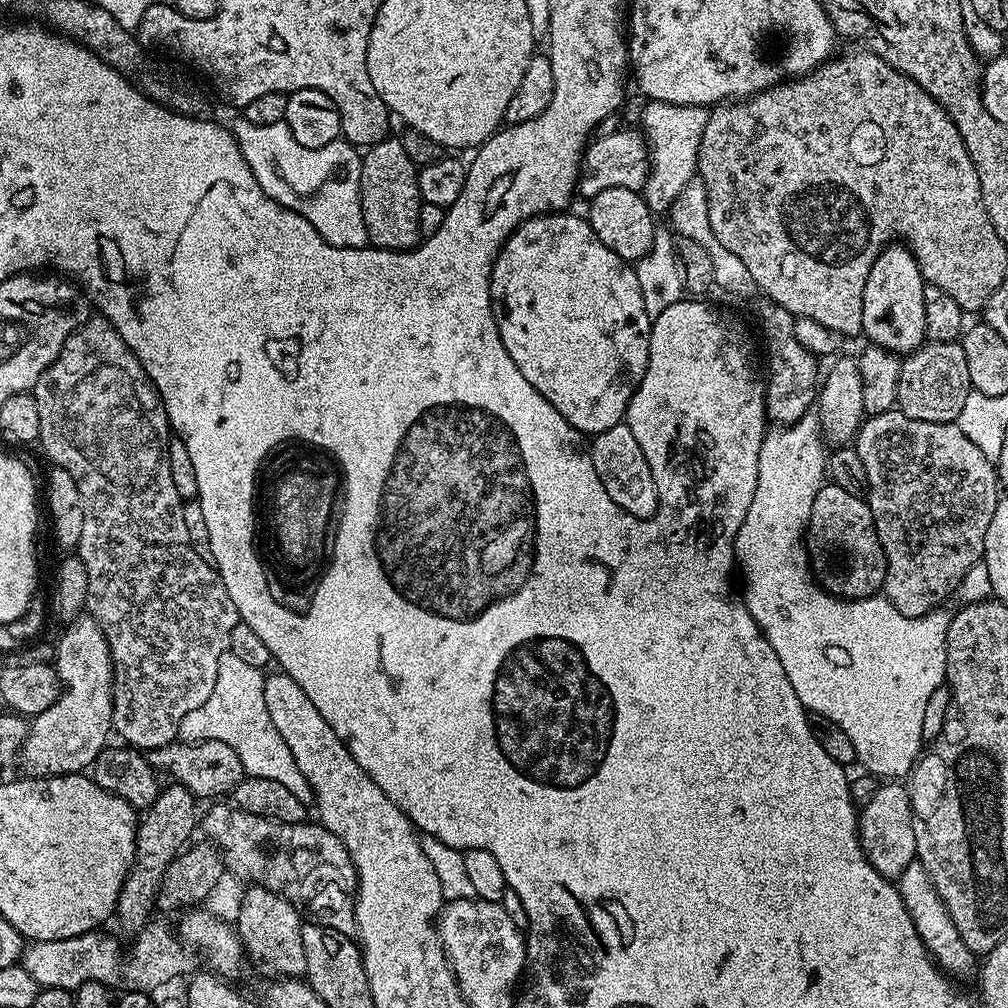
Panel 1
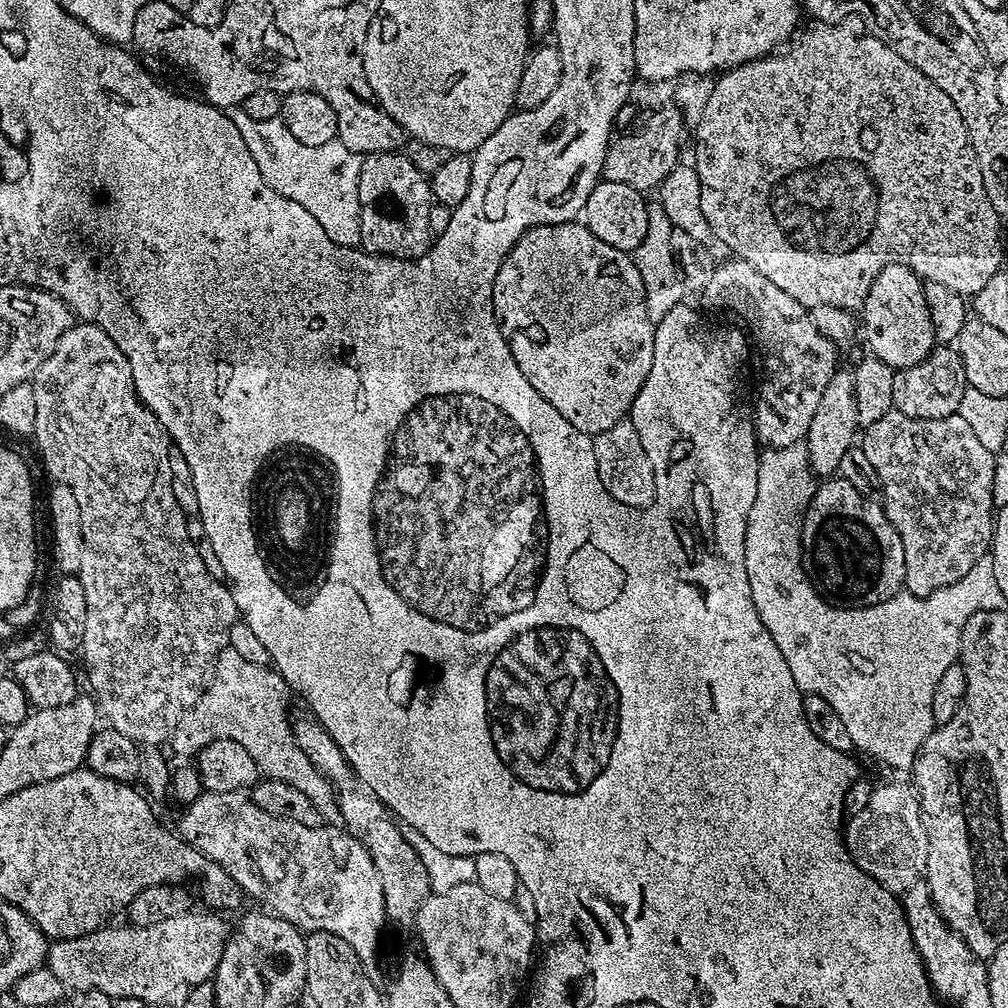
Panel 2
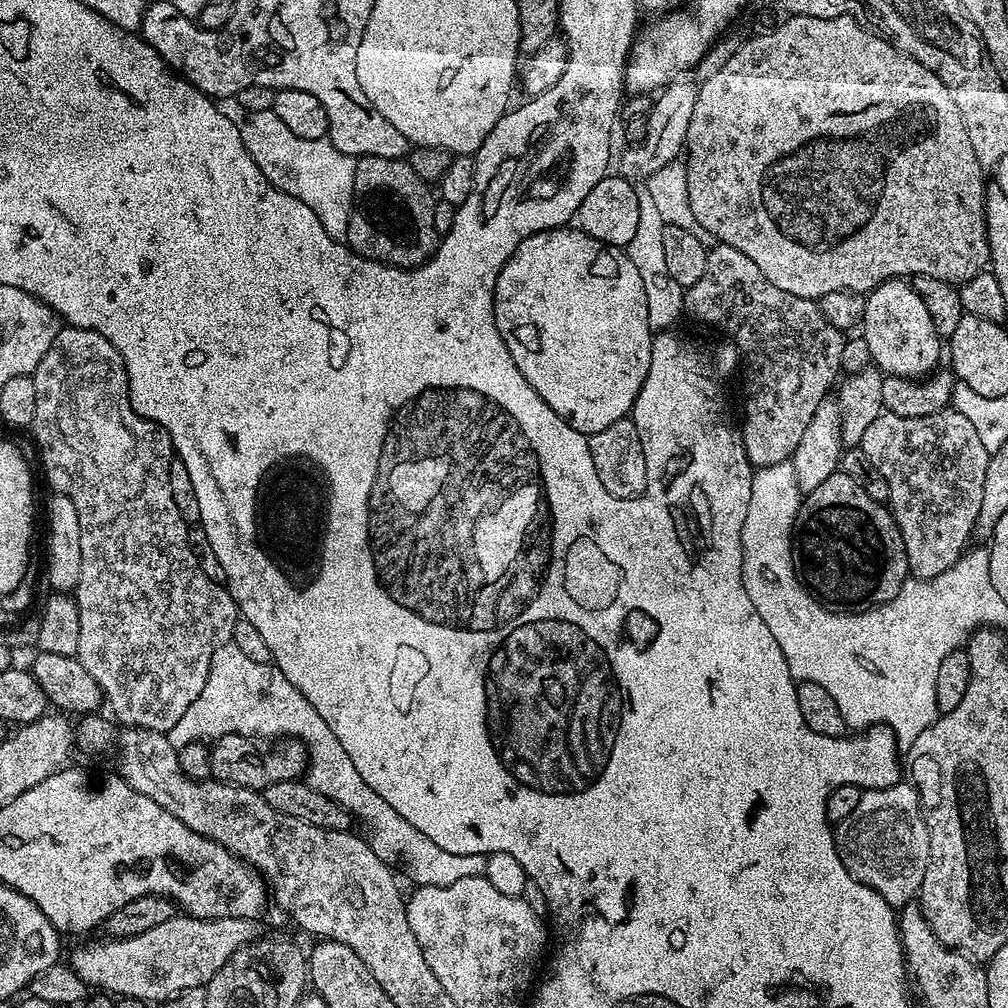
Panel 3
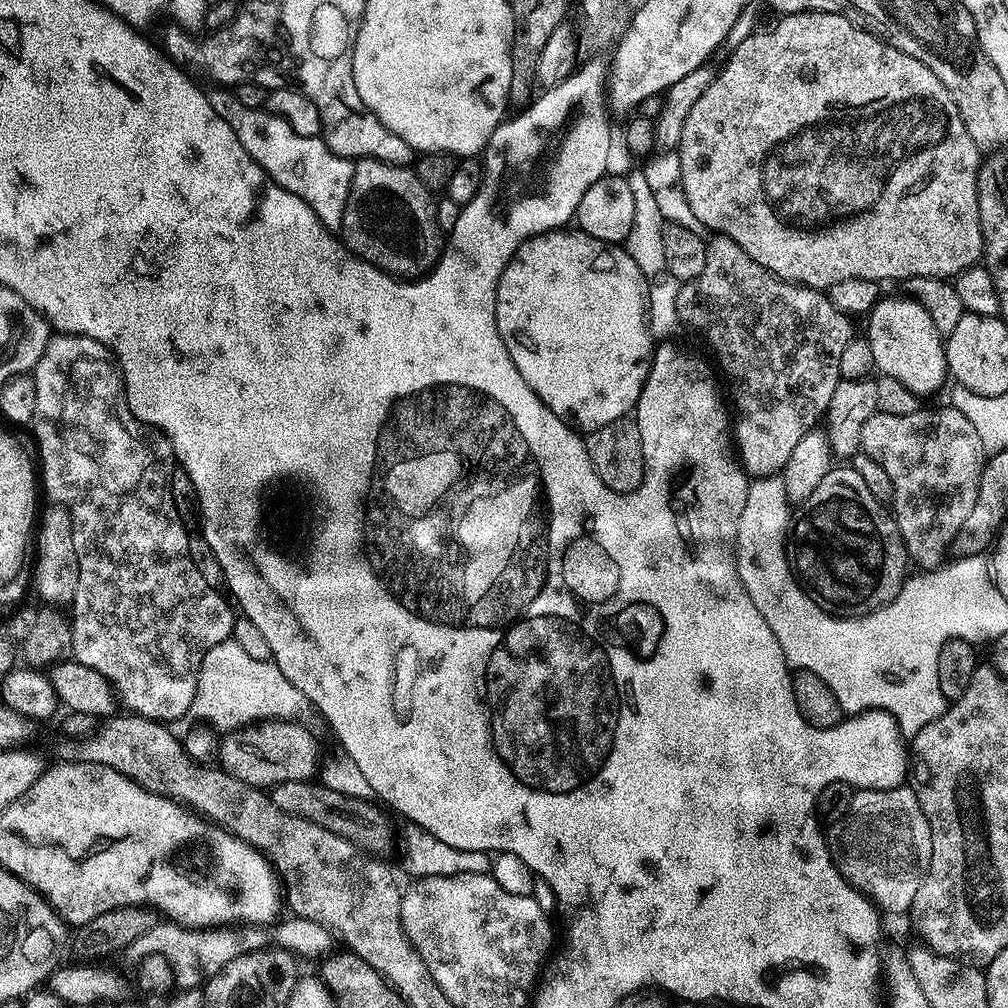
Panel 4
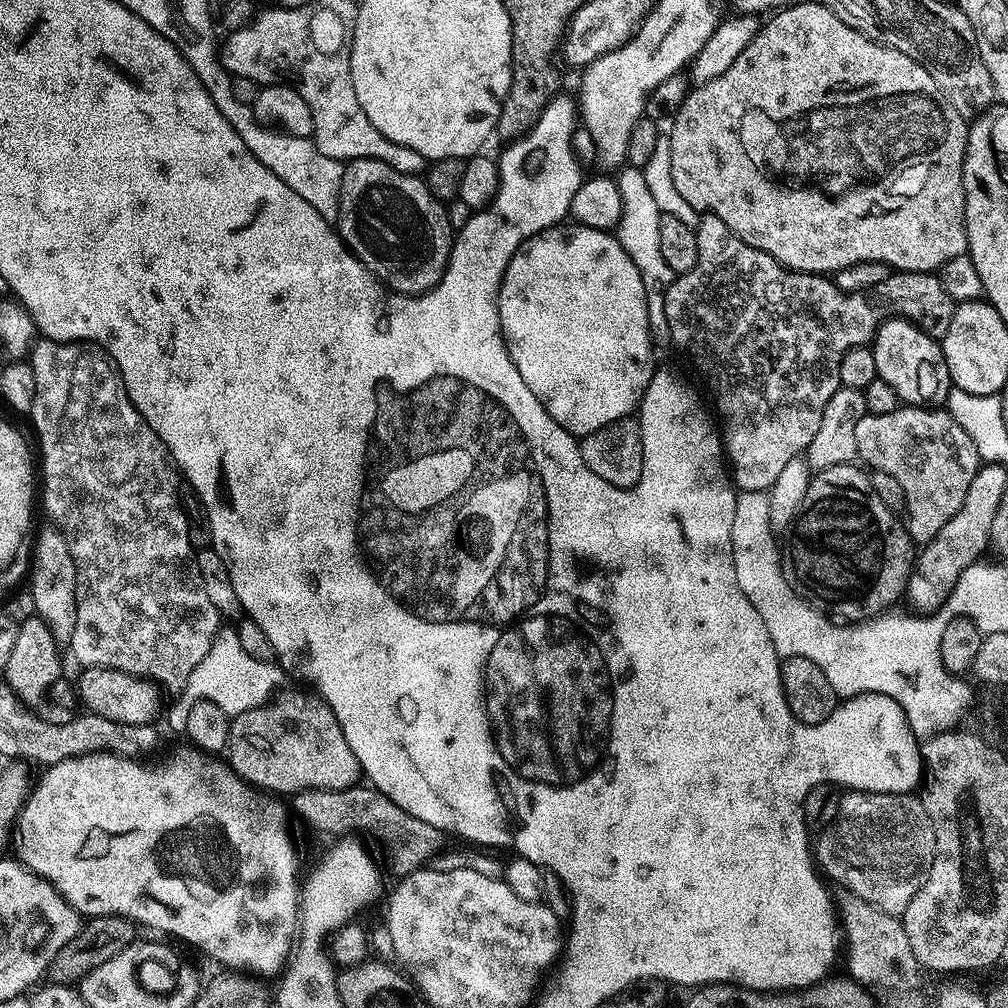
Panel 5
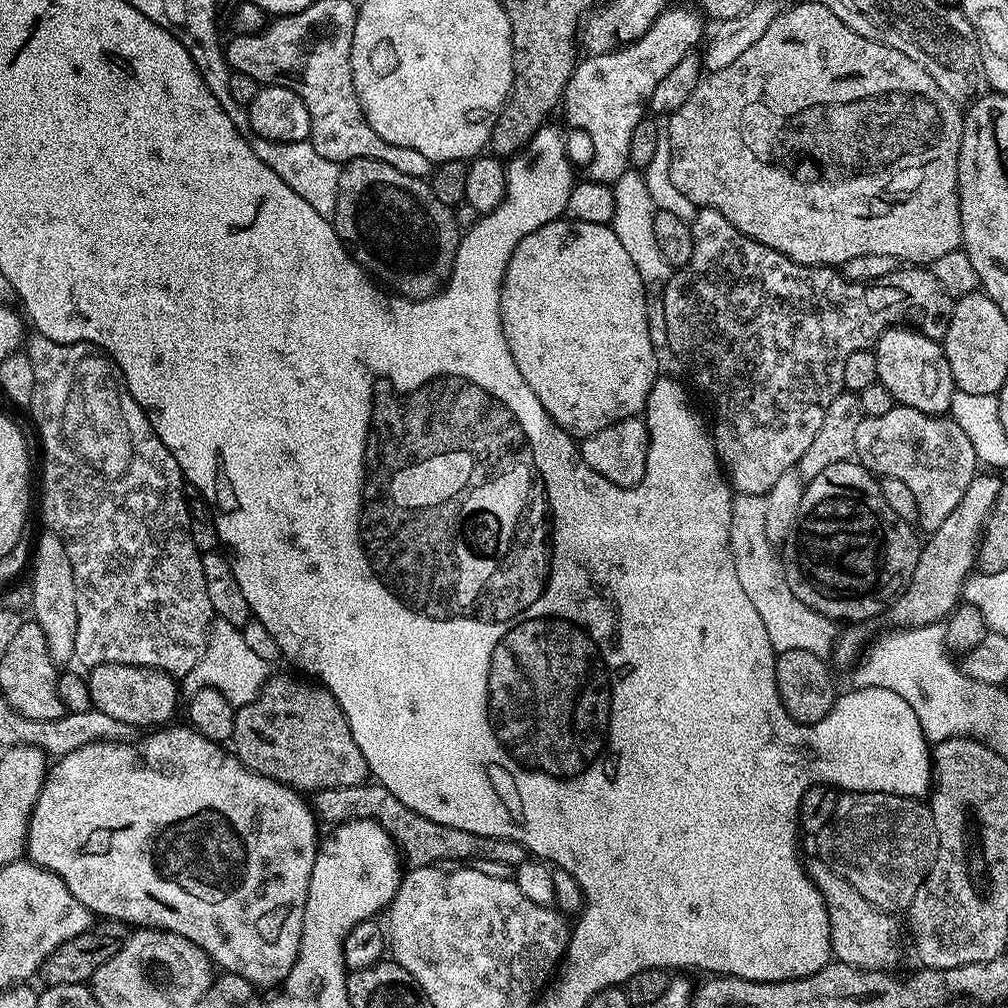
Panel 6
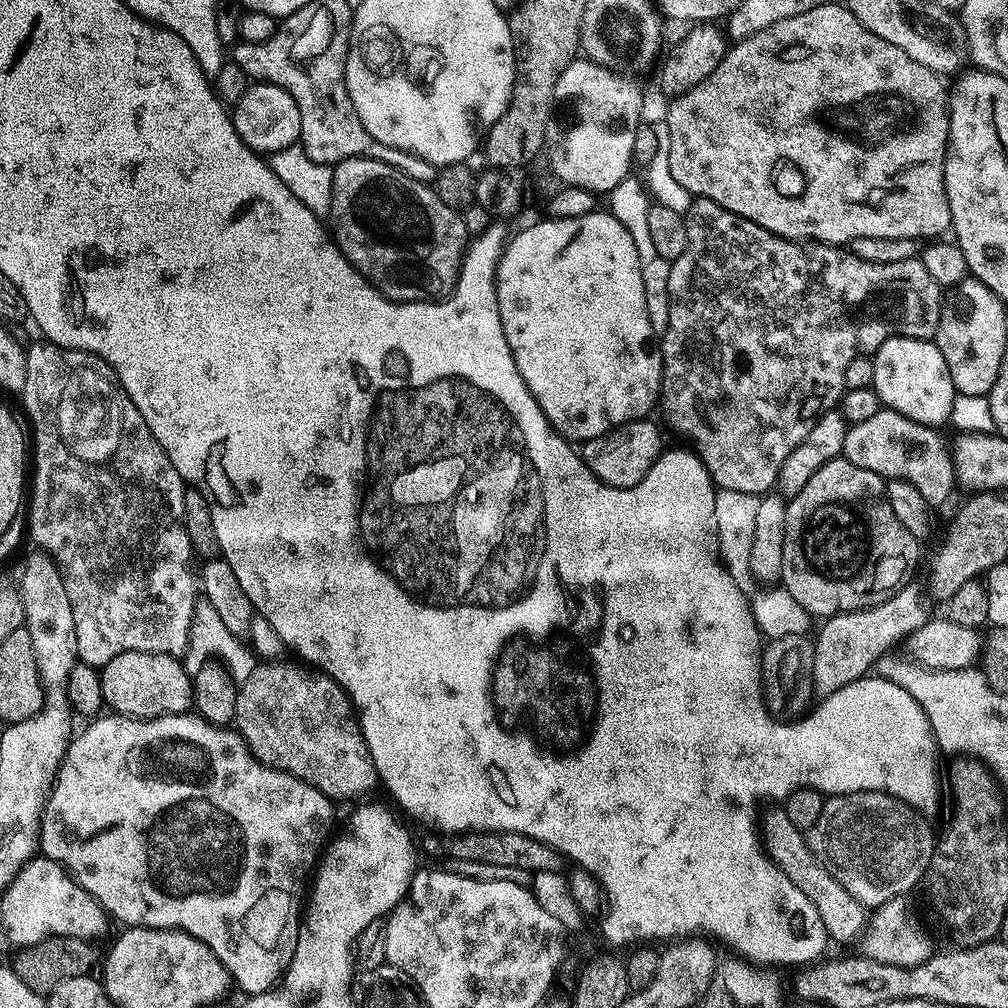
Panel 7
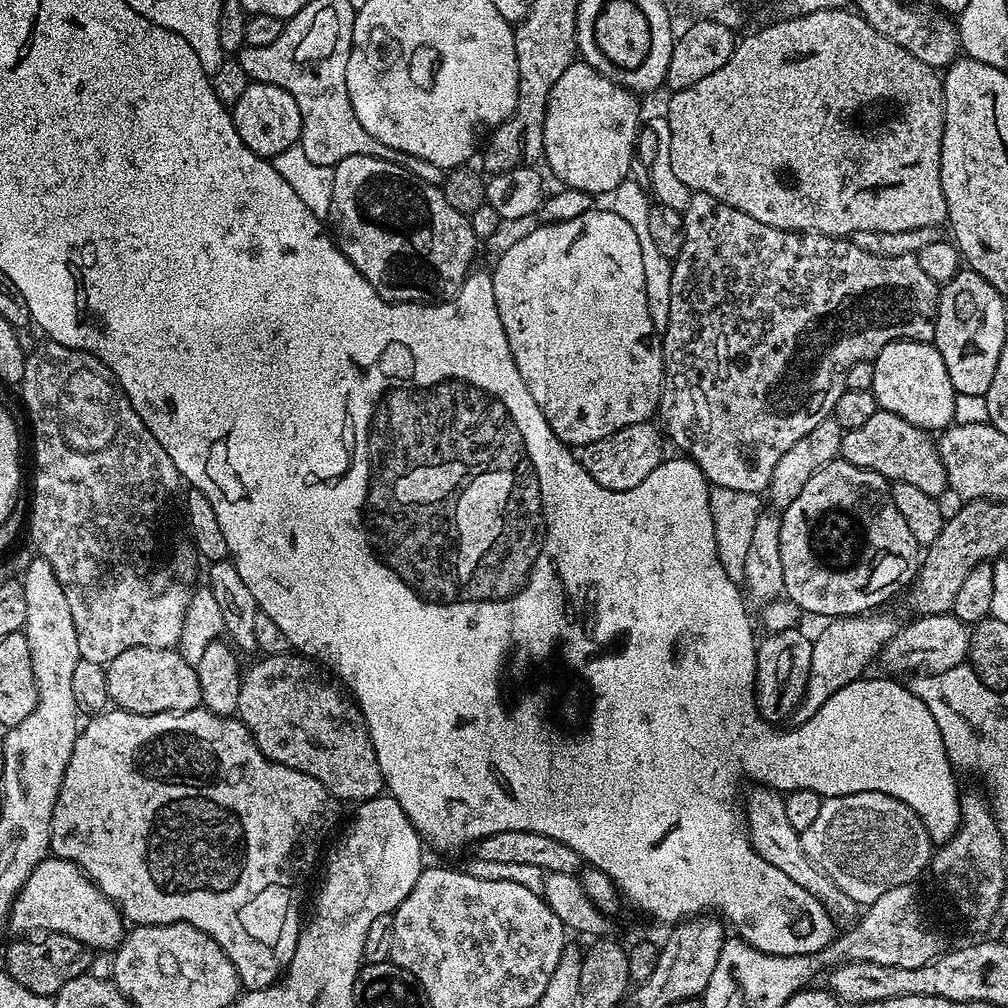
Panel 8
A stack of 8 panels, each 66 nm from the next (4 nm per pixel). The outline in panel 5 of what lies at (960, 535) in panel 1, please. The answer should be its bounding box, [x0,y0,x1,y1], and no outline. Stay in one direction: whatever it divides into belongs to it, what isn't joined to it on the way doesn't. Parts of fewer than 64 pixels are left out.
[854,406,982,546]

